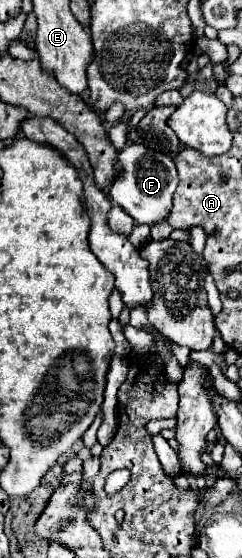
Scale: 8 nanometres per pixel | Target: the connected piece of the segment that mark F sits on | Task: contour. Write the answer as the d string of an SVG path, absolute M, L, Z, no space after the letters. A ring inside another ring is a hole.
M127 144L119 154L119 162L123 166L123 174L109 188L111 200L117 202L135 220L135 224L153 226L163 222L169 216L173 192L177 188L177 170L173 160L163 152L155 152L139 144Z

